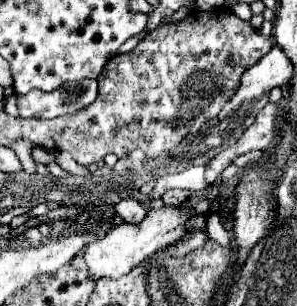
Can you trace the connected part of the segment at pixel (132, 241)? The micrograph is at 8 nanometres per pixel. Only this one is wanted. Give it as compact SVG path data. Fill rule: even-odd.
M184 205L162 207L156 211L148 211L148 215L144 217L144 221L140 225L112 227L112 231L108 231L108 235L104 235L104 239L90 243L84 249L84 263L88 265L88 277L96 281L102 277L118 279L122 275L128 275L128 271L132 271L138 263L148 259L152 253L162 251L164 247L176 243L180 239L180 235L184 235L186 221L190 215L192 213L188 213L188 209Z

